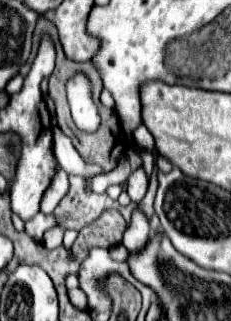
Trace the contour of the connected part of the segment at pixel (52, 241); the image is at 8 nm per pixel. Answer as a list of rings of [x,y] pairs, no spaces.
[[[53,227],[51,231],[47,231],[47,235],[43,235],[43,239],[41,239],[41,243],[47,249],[55,249],[63,242],[63,227]]]

